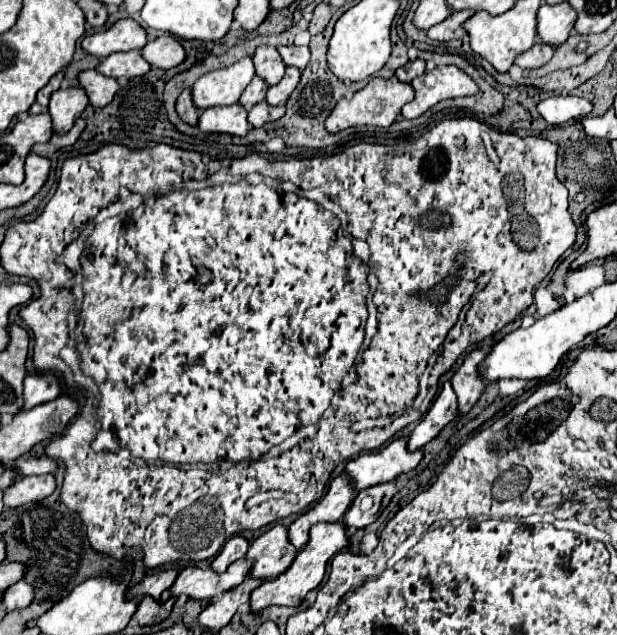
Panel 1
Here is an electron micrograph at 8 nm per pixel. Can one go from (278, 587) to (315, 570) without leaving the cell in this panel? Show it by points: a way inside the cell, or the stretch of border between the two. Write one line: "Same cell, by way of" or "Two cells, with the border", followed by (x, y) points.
Same cell, by way of (314, 569)

